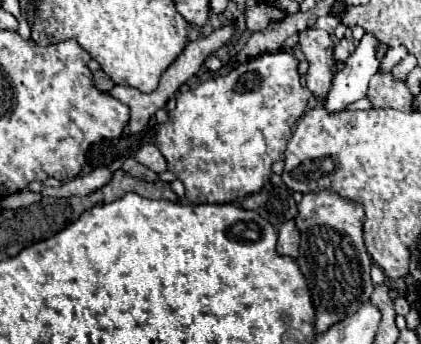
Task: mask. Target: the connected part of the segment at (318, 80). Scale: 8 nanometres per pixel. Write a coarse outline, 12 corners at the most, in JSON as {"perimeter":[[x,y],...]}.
{"perimeter":[[325,30],[299,32],[309,62],[307,88],[325,98],[333,78],[333,40]]}

